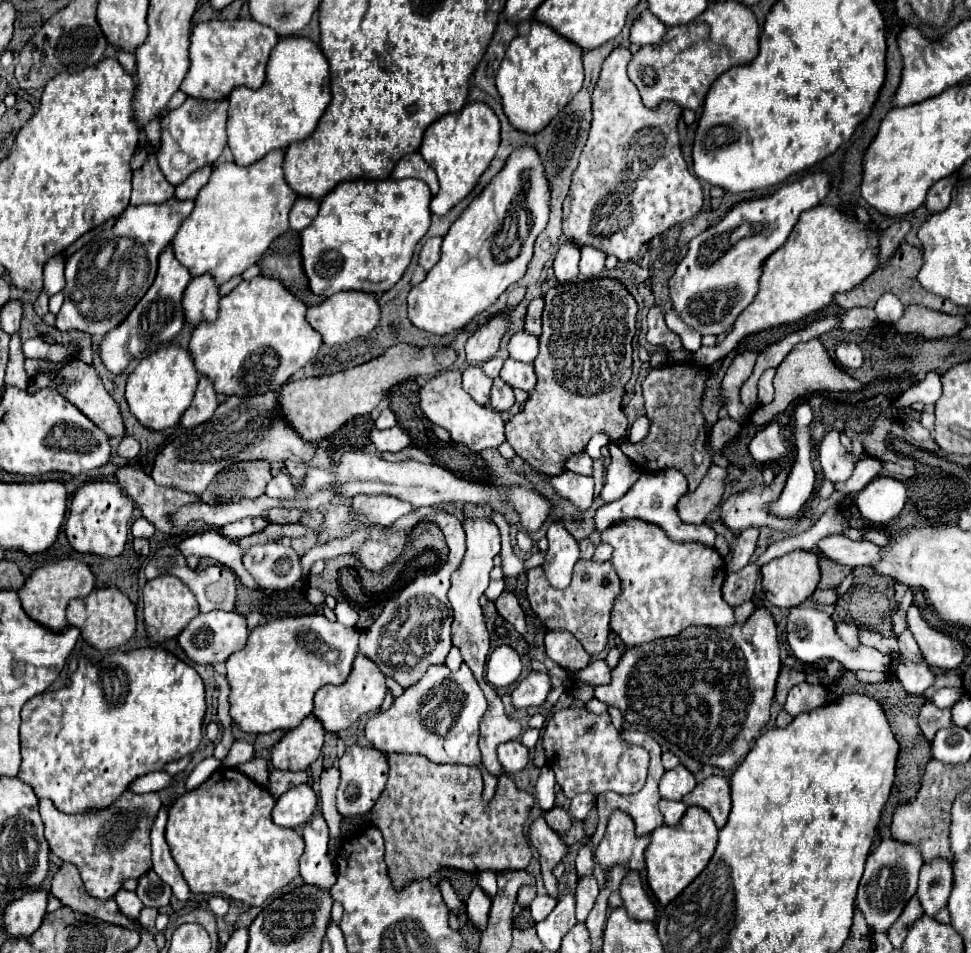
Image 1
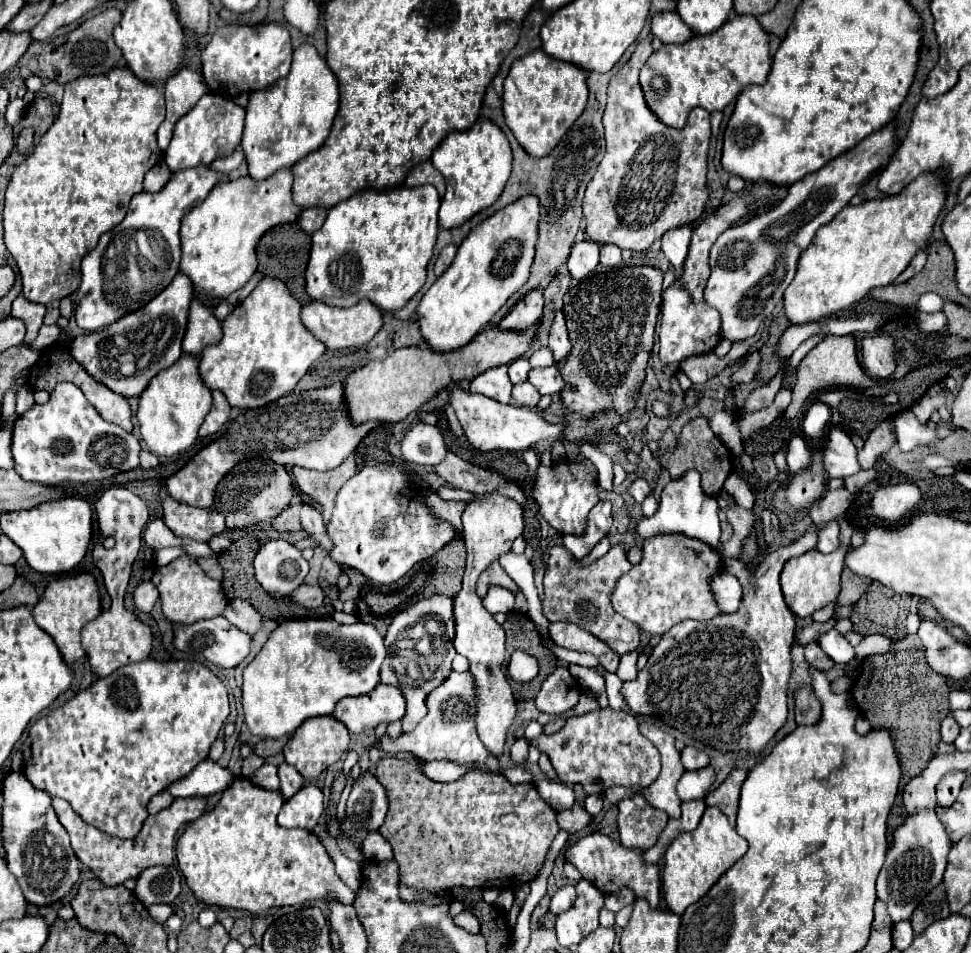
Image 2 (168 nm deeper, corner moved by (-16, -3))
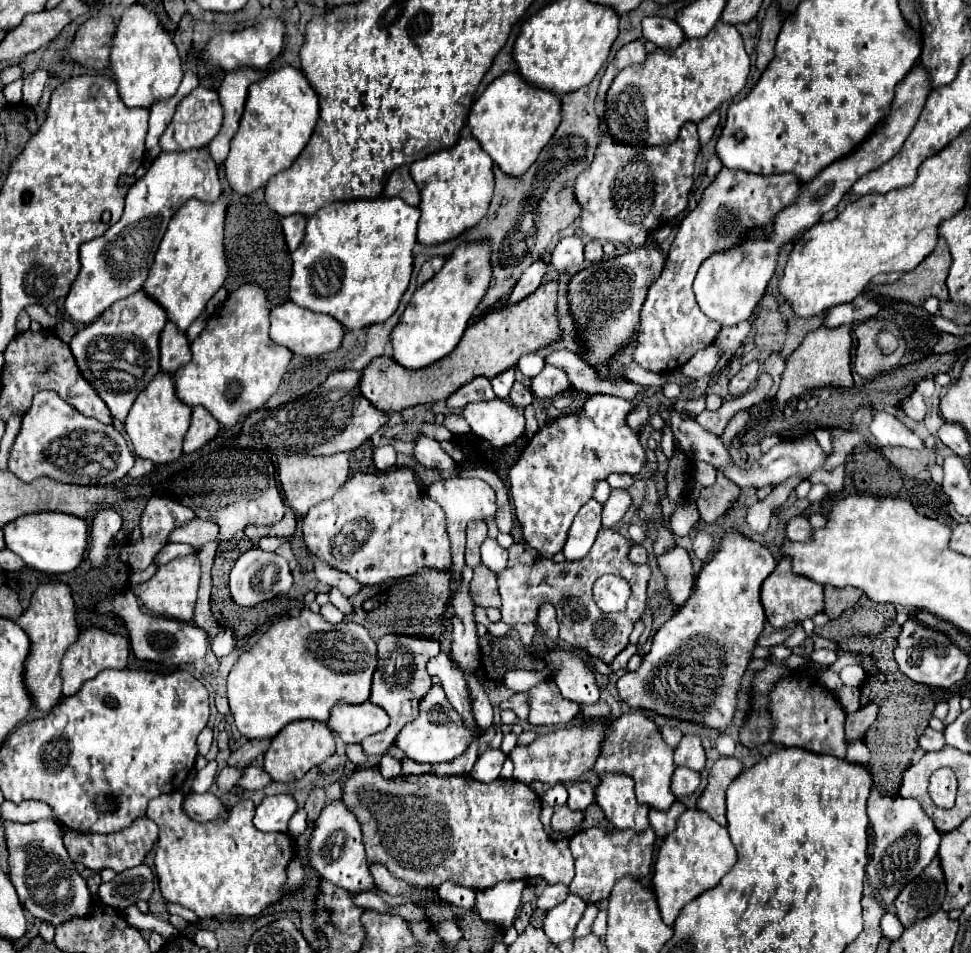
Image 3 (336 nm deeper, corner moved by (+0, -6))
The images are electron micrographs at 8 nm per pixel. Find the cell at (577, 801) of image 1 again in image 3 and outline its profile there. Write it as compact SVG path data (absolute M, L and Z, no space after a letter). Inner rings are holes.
M574 782L568 786L568 808L586 810L594 802L594 790L588 782Z

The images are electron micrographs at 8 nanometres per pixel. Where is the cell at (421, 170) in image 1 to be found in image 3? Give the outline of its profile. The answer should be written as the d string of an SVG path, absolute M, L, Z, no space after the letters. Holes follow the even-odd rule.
M400 166L388 176L388 186L384 188L384 196L404 198L412 206L420 204L420 188L412 180L408 166Z

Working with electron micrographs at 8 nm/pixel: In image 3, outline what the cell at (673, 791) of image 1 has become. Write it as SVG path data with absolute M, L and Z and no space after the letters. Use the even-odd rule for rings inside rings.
M676 768L672 776L672 786L670 786L676 798L692 794L698 786L700 786L700 772L694 772L688 768Z

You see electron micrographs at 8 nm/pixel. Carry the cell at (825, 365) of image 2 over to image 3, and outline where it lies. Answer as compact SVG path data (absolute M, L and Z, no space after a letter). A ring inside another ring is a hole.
M838 326L838 328L818 328L806 334L802 344L792 352L792 356L786 360L786 370L782 374L782 382L776 394L778 404L790 400L792 396L802 394L802 390L810 388L824 388L824 386L842 386L852 388L852 372L850 372L850 350L852 350L852 336L850 326Z

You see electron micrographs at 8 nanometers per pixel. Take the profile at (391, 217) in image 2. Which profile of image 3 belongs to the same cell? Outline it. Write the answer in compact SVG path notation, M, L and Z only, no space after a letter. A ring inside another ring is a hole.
M402 198L334 202L308 218L306 236L292 252L290 300L334 316L346 330L388 320L412 276L412 250L420 210Z

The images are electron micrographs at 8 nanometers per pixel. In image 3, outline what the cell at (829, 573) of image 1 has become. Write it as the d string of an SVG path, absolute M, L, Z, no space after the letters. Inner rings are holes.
M826 586L826 608L824 612L830 618L838 618L846 608L852 608L862 592L858 588L836 588L836 586Z

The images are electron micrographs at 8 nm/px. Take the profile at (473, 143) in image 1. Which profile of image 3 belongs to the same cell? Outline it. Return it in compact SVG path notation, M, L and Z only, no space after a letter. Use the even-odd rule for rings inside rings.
M460 138L454 148L428 154L410 166L412 178L422 190L422 202L418 206L422 212L418 222L418 242L428 246L440 244L480 222L492 200L492 164L492 158L484 154L476 138Z

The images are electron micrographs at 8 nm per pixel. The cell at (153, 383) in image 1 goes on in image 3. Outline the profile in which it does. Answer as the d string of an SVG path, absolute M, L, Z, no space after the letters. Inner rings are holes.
M158 372L156 378L152 378L152 382L138 394L132 410L124 420L124 428L128 438L132 440L136 456L148 458L154 464L168 464L180 458L182 440L190 426L190 414L192 414L192 406L180 402L180 398L176 396L172 374Z

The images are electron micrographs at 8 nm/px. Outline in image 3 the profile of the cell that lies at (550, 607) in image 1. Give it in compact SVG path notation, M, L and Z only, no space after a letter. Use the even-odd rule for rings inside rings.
M600 530L590 552L576 562L556 564L550 558L540 558L532 566L514 564L498 576L498 586L502 594L502 622L514 626L518 622L534 622L538 610L544 602L550 602L556 608L560 622L560 638L572 644L574 648L584 650L590 656L600 658L602 662L612 662L628 644L628 636L634 628L634 622L640 620L646 606L646 584L650 578L650 568L636 566L628 562L630 542L614 530ZM604 574L616 574L630 582L632 598L628 608L622 614L602 614L592 600L592 584Z

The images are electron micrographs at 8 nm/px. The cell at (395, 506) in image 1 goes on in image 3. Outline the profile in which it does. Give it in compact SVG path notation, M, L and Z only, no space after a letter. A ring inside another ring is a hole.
M386 634L378 640L378 666L372 678L372 690L370 690L370 700L376 702L378 706L382 706L388 714L390 714L390 726L374 736L368 736L362 742L362 748L366 754L370 756L382 756L388 746L396 740L398 732L402 730L402 726L406 726L408 722L412 722L418 714L418 702L420 698L424 698L424 694L430 690L432 680L430 674L426 672L426 664L430 658L434 658L438 654L440 646L434 638L418 638L418 636L404 636L404 634ZM398 652L406 652L408 656L412 656L412 666L394 666L394 656Z

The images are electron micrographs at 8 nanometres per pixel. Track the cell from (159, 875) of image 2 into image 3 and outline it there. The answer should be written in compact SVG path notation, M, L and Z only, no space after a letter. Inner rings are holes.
M140 864L136 868L120 872L112 882L100 884L100 900L112 908L124 910L138 900L148 902L152 898L154 886L156 886L156 876L150 870L150 866Z

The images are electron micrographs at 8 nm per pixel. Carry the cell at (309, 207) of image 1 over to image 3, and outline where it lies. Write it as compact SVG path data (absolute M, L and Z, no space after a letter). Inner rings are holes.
M292 214L292 216L286 216L282 220L282 228L284 228L284 234L286 234L286 244L290 250L296 250L296 246L302 242L304 238L304 230L306 230L306 216L300 216L300 214Z

